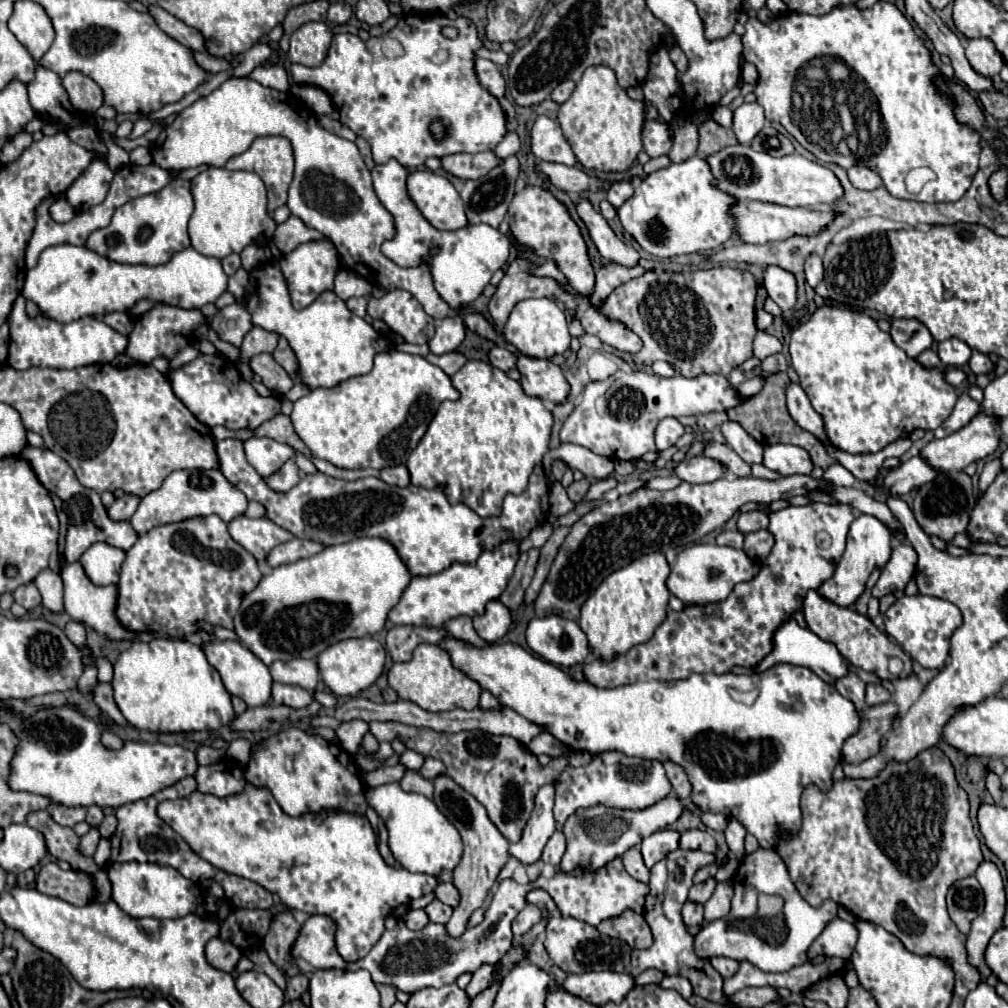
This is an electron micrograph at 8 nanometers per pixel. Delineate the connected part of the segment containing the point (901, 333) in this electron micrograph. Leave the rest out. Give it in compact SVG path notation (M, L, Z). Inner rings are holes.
M892 319L890 321L892 341L906 351L908 357L918 357L922 351L932 347L932 335L918 319Z

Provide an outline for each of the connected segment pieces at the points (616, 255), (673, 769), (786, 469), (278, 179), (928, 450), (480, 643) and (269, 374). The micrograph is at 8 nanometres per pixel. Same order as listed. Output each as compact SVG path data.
M576 197L574 199L574 205L576 205L576 213L578 217L584 221L594 245L598 247L600 255L612 263L620 263L620 265L626 265L626 267L634 267L640 259L640 255L636 253L636 249L632 249L630 245L622 243L614 231L610 229L610 225L606 223L606 219L602 217L602 213L598 213L590 199L584 199L584 197Z
M664 761L664 769L666 775L676 791L676 795L688 805L692 807L692 783L688 781L688 773L684 773L684 769L680 769L680 765L672 765L672 761Z
M784 443L764 447L764 465L772 471L778 471L780 475L796 475L796 473L808 475L812 471L808 451Z
M258 137L248 151L232 157L226 163L226 169L244 169L244 171L252 171L264 181L266 189L268 189L268 209L270 213L286 203L286 193L288 187L292 183L292 175L294 175L294 153L292 153L292 145L286 137Z
M980 411L966 427L962 427L960 431L944 437L944 439L934 439L930 441L924 449L922 449L922 457L934 467L940 469L941 472L954 473L954 471L963 471L970 463L986 459L990 455L996 453L998 445L1002 439L1002 429L1000 429L1000 419L992 417L984 411Z
M460 616L452 619L444 623L442 628L452 636L464 639L477 647L485 647L489 645L489 643L486 643L484 640L482 640L476 633L473 627L472 618L468 616Z
M260 353L260 355L252 357L250 365L252 365L252 371L256 375L260 375L260 379L264 381L264 385L272 393L284 395L284 393L288 393L288 389L292 389L294 379L272 359L270 353Z

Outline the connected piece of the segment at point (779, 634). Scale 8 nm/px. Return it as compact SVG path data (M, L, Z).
M788 619L784 621L784 625L780 625L780 629L776 629L774 633L774 641L772 641L772 651L768 653L768 657L764 657L758 667L756 667L756 673L762 673L766 669L770 669L772 665L776 663L790 663L790 665L800 665L800 667L808 667L812 669L822 681L828 681L828 683L834 683L836 679L840 677L846 677L850 671L848 671L848 665L846 665L846 659L842 657L842 653L836 649L836 645L832 645L830 641L824 641L820 637L816 637L816 633L812 633L808 627L800 627L796 623L796 619Z

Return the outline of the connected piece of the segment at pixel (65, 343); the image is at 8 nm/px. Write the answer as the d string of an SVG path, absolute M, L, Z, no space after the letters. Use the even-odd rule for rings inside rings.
M20 295L14 301L12 313L8 317L10 325L10 355L8 365L12 369L24 371L30 367L54 367L54 369L74 369L96 363L110 363L116 355L124 353L128 347L128 337L116 333L98 317L82 317L70 323L58 323L48 317L30 317L26 311L26 299Z

